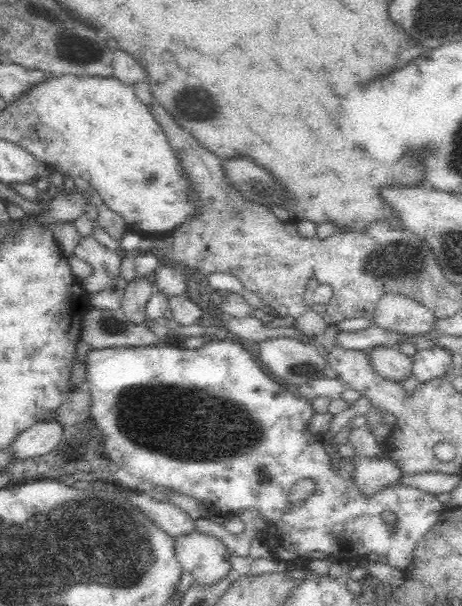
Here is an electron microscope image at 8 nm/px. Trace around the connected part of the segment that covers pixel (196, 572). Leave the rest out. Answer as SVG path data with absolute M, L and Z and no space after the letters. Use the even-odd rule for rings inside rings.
M194 530L175 540L176 557L194 579L191 587L208 589L228 576L232 565L228 560L229 547L223 539Z

